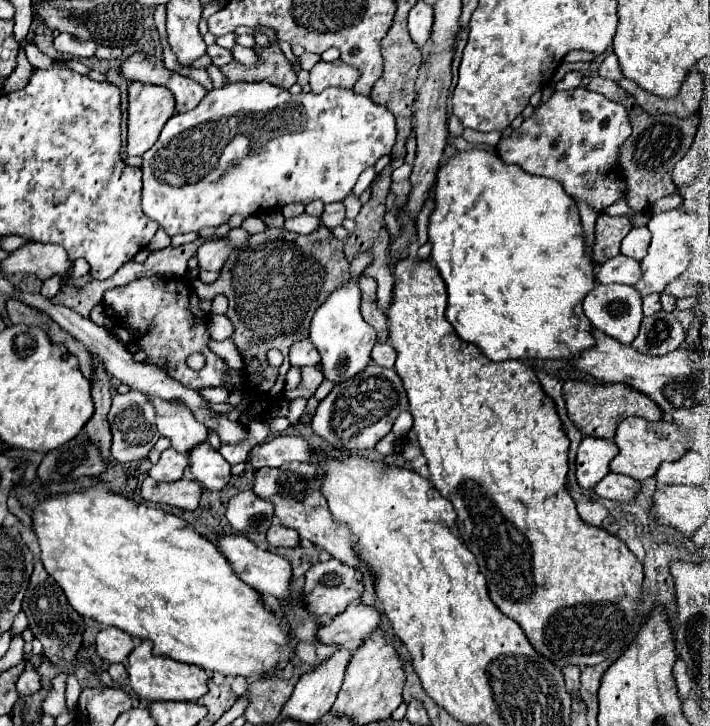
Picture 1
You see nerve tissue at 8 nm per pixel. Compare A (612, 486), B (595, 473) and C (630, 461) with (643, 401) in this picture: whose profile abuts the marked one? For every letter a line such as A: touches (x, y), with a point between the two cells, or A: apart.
A: apart
B: touches (598, 437)
C: touches (634, 416)

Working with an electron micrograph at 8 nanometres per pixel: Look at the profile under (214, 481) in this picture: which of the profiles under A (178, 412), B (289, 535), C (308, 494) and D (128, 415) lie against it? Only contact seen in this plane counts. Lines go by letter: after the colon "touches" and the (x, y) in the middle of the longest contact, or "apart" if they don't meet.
A: touches (196, 446)
B: apart
C: apart
D: apart

